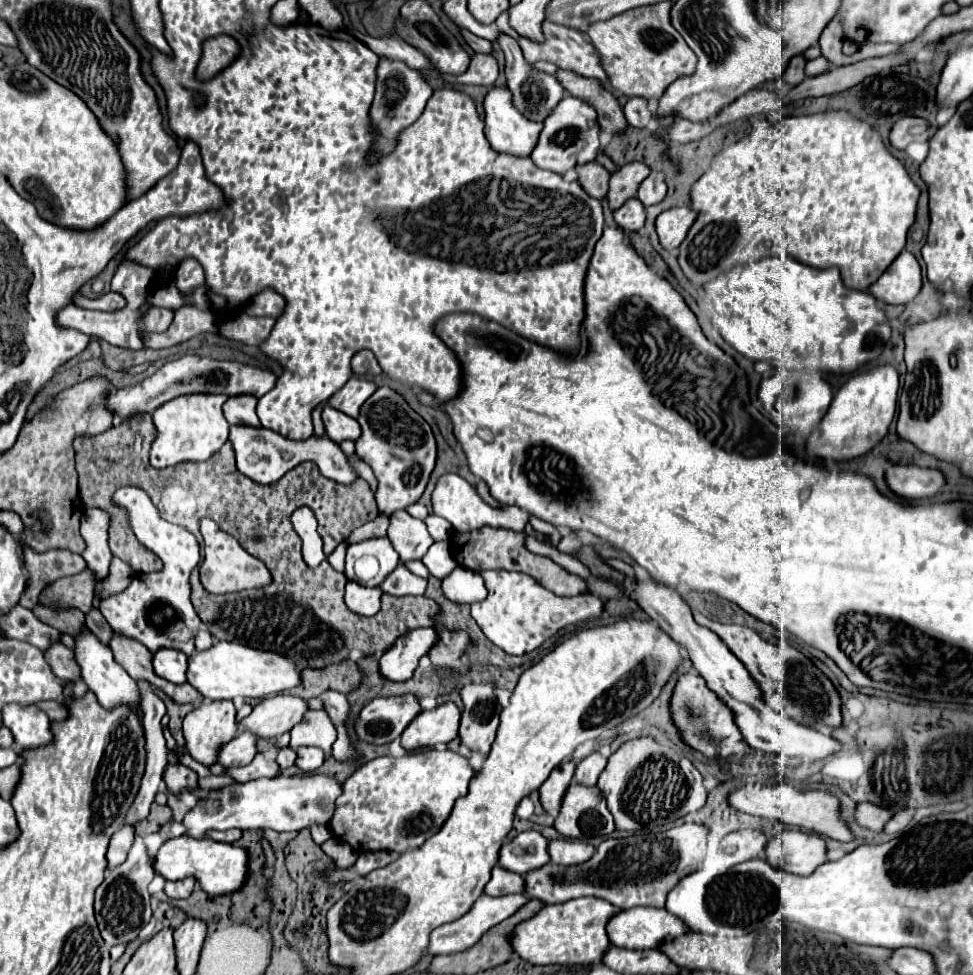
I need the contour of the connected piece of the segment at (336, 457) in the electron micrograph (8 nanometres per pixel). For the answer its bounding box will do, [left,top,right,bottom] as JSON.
[230,425,358,485]

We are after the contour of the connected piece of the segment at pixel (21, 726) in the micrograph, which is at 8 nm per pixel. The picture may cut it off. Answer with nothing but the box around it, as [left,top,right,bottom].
[2,705,52,749]

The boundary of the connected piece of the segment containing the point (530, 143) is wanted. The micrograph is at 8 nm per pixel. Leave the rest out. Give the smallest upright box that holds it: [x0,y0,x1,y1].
[484,87,542,157]

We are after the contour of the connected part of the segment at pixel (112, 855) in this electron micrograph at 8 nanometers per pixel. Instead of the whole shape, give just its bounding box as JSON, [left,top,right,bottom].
[106,825,134,869]

